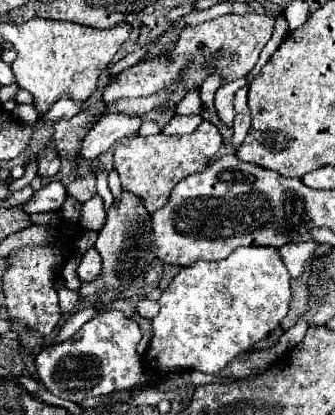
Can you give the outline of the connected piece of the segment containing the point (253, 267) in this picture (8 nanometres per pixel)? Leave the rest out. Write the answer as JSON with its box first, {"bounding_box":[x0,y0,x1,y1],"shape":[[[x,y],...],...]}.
{"bounding_box":[144,247,290,381],"shape":[[[236,247],[222,261],[196,261],[182,267],[182,271],[162,291],[158,303],[160,313],[152,319],[152,339],[144,357],[152,381],[164,381],[170,373],[186,369],[218,375],[234,357],[262,341],[286,317],[290,303],[290,273],[274,247]]]}

